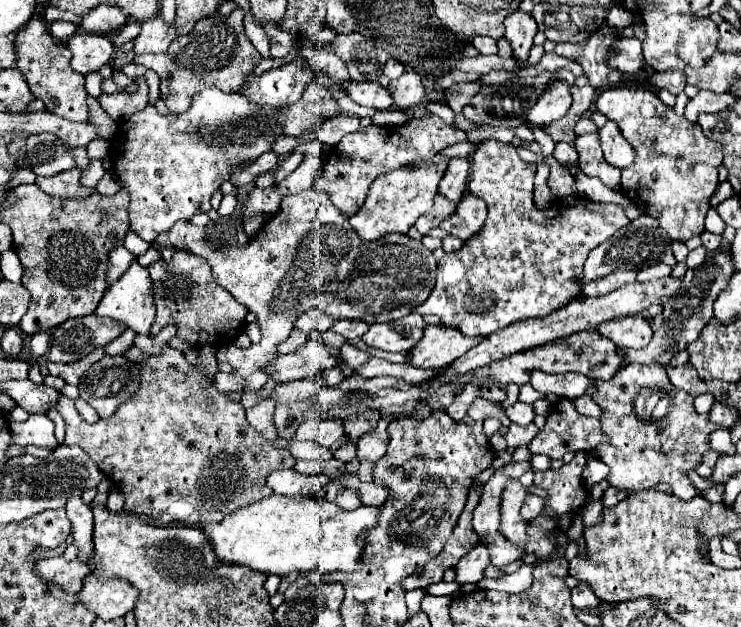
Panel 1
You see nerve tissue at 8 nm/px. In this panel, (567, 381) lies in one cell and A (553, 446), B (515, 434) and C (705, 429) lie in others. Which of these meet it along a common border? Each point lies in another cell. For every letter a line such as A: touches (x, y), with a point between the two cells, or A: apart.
A: touches (565, 397)
B: apart
C: touches (590, 389)

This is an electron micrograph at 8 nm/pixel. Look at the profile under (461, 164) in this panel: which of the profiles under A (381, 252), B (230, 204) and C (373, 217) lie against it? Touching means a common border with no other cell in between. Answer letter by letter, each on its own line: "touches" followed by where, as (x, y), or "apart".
A: apart
B: apart
C: touches (442, 176)

